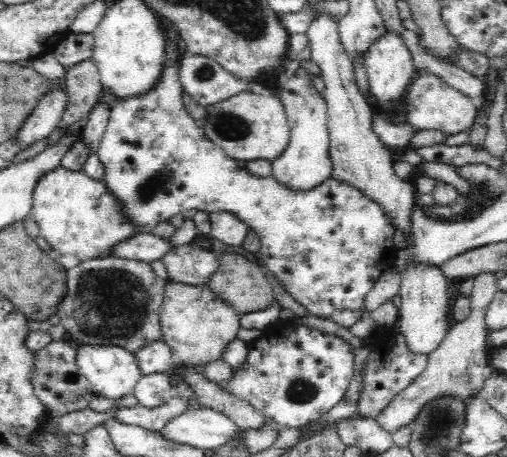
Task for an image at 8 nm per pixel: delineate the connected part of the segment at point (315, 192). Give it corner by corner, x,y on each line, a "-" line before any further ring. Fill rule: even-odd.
173,24
166,25
166,28
168,30
164,32
164,68
162,68
162,76
154,82
154,86
148,92
138,94
138,96
118,99
114,103
114,106
110,109
106,130
102,138
100,138
100,144
98,144
96,152
99,160
102,161
102,165
104,165
104,178
102,178
102,181
104,181
104,185
106,185
106,189
110,191
110,194
114,195
116,200
118,200
118,207
120,207
122,215
128,219
128,223
134,224
136,232
151,233
158,224
170,222
169,220
172,216
182,214
187,210
199,210
209,213
216,211
231,212
258,234
261,244
258,252
261,252
262,265
265,267
265,270
272,272
280,280
281,286
291,294
298,304
304,306
308,314
328,319
336,310
364,309
366,293
370,292
370,289
376,284
376,281
386,269
394,267
397,252
399,251
399,248
394,246
394,241
392,240
396,228
392,224
391,218
377,202
370,200
370,197
366,196
361,191
361,188
354,188
347,182
330,177
324,180
322,184
316,186
316,188
305,191
290,191
284,185
280,185
272,175
254,176
247,168
239,166
236,160
227,157
220,146
210,142
210,139
205,137
201,123
194,120
184,106
183,92
179,81
180,47
178,46
178,41
181,38
181,34
179,34
179,30

